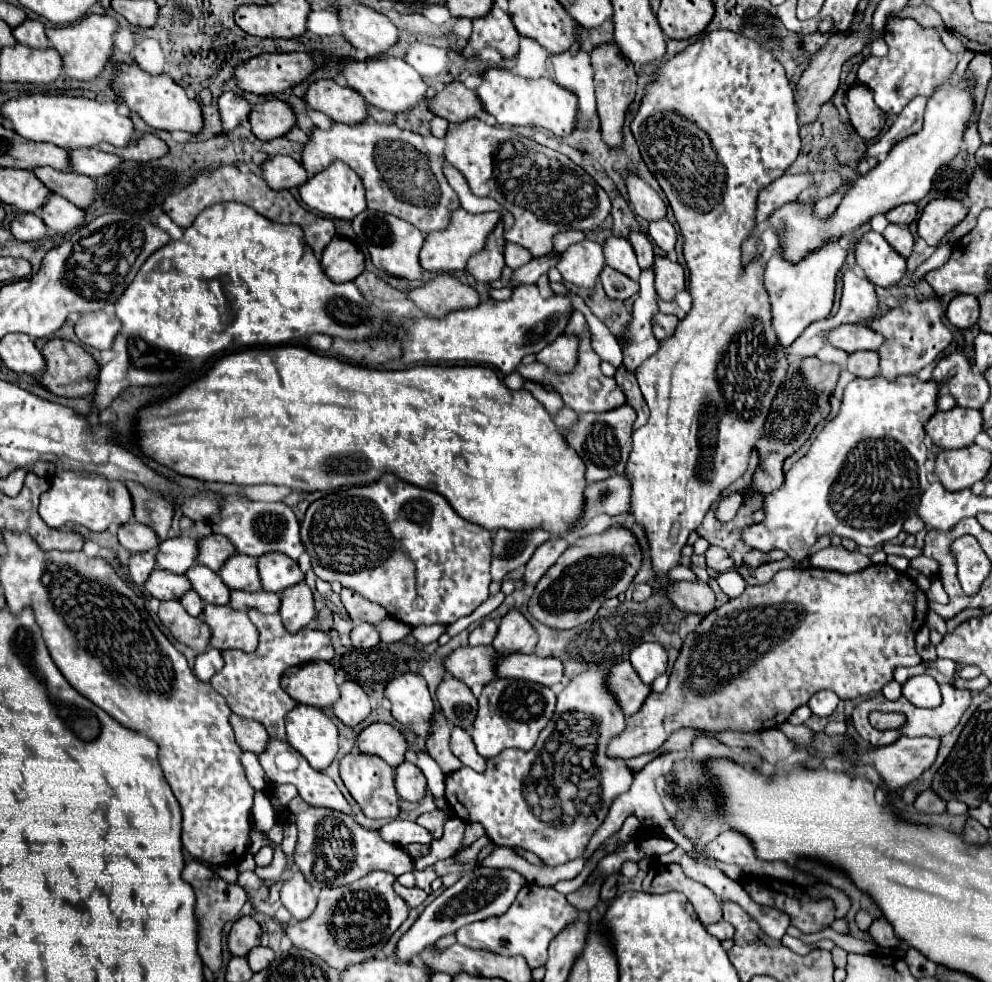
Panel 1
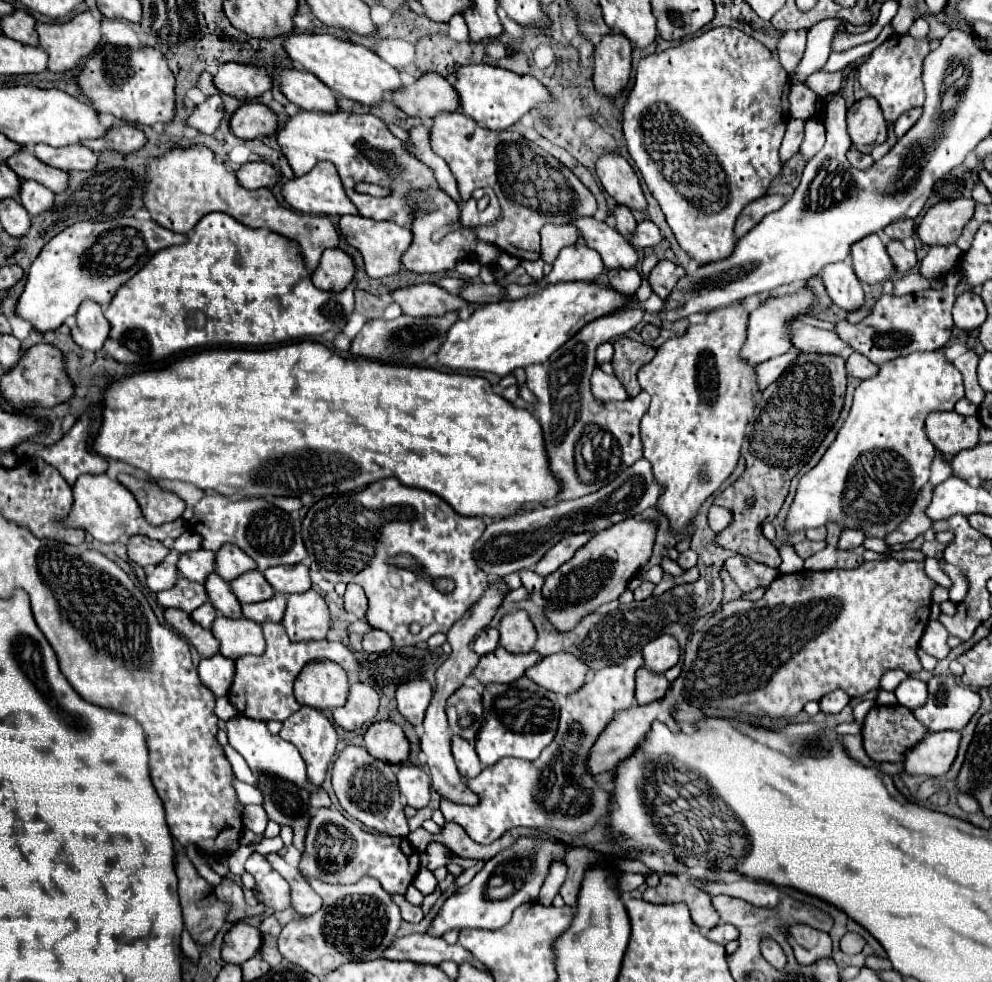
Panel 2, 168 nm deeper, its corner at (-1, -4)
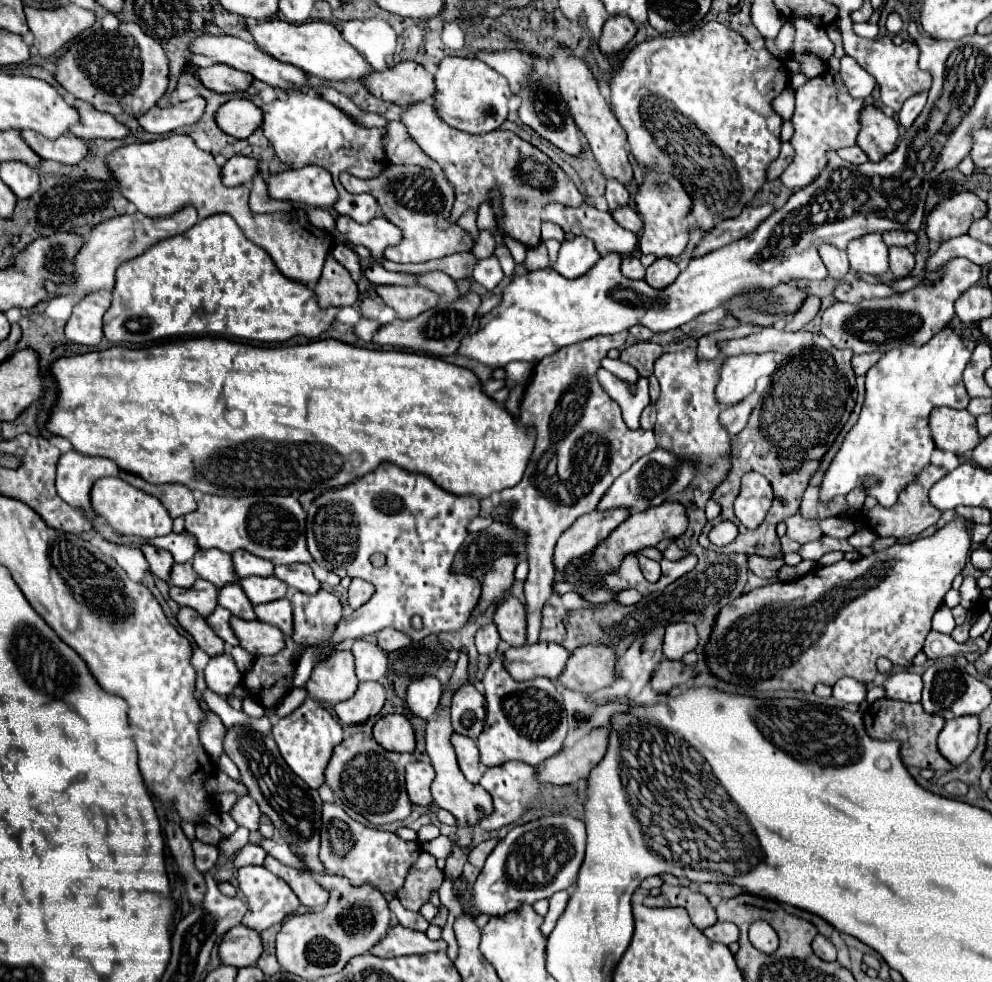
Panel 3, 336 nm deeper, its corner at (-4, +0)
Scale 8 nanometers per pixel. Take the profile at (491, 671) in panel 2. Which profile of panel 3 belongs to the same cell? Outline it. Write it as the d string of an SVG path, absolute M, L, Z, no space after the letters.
M534 643L512 647L506 655L506 669L518 681L534 679L534 677L548 677L558 679L564 671L564 665L570 657L570 651L556 645L556 643Z

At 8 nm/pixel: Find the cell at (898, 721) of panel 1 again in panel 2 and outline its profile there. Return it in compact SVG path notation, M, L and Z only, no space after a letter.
M875 705L865 717L861 735L863 735L865 751L869 753L871 759L875 759L879 763L883 763L883 761L897 763L897 761L903 761L905 749L917 745L927 735L927 729L903 705Z

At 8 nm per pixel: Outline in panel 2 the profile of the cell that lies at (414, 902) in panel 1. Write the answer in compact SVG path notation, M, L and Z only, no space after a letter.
M393 895L393 901L399 905L399 909L401 909L401 917L403 917L405 921L419 923L419 921L423 919L423 911L421 911L421 907L409 903L403 895Z

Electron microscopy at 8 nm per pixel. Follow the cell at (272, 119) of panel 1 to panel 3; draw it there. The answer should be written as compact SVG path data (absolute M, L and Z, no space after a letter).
M232 99L218 107L216 125L236 139L248 139L262 125L262 109L250 99Z

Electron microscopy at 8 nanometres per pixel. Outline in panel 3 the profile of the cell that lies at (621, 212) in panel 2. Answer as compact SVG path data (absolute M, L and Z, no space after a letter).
M606 181L606 201L608 201L608 209L616 209L616 207L624 207L628 205L628 191L624 185L620 185L618 181Z

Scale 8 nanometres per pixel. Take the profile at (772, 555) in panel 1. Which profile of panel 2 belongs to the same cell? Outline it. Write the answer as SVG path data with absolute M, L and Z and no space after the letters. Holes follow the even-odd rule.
M803 353L783 371L775 383L763 391L759 405L749 419L745 445L741 449L747 469L741 479L715 497L715 505L723 505L733 511L731 525L717 535L717 543L721 547L737 551L743 557L769 567L781 565L781 557L775 545L763 537L761 525L779 513L789 493L791 479L815 453L831 423L837 421L843 407L845 385L847 373L843 357ZM749 499L753 501L751 505L747 505Z

